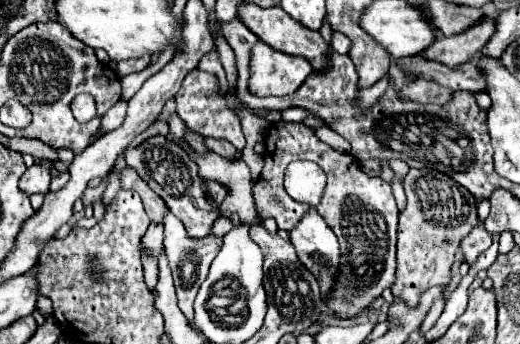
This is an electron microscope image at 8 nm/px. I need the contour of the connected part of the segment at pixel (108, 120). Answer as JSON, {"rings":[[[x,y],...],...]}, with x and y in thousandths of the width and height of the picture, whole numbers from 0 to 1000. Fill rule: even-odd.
{"rings":[[[227,294],[200,340],[196,340],[196,381],[208,387],[215,375],[223,375],[227,363],[235,363],[242,340],[242,294]]]}

